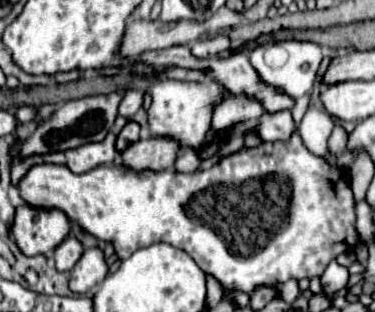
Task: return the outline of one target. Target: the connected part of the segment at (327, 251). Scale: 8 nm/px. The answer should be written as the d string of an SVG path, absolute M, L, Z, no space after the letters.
M293 133L285 143L261 143L253 149L241 149L221 159L221 163L211 169L195 173L173 173L169 169L137 173L121 163L111 163L77 175L65 165L41 163L33 165L19 179L17 189L27 205L37 209L61 209L71 221L77 221L97 239L113 243L119 259L127 259L137 249L153 243L171 243L187 251L195 263L211 273L225 289L233 287L243 293L251 293L257 285L277 287L291 277L311 279L313 275L321 275L329 265L329 259L353 251L359 243L355 229L355 203L345 173L331 167L323 157L309 153L299 133Z

